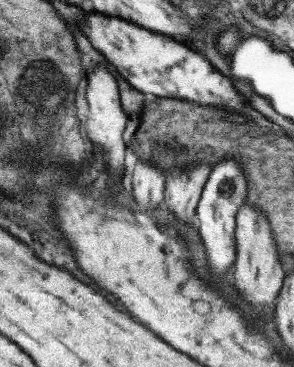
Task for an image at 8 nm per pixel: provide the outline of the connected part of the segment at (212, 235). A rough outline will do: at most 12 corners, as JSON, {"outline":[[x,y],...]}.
{"outline":[[240,162],[214,165],[196,208],[210,275],[234,259],[247,199]]}

